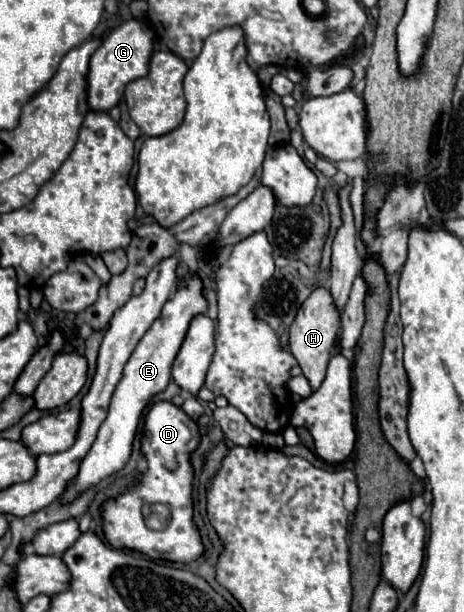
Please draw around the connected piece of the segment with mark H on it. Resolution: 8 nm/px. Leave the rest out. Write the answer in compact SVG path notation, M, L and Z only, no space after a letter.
M316 288L310 294L310 298L306 298L306 302L300 306L300 310L290 326L290 352L298 360L302 374L310 382L312 392L316 392L320 388L320 384L326 376L328 362L334 354L334 340L338 336L338 330L340 330L340 314L334 308L330 292L324 288Z

